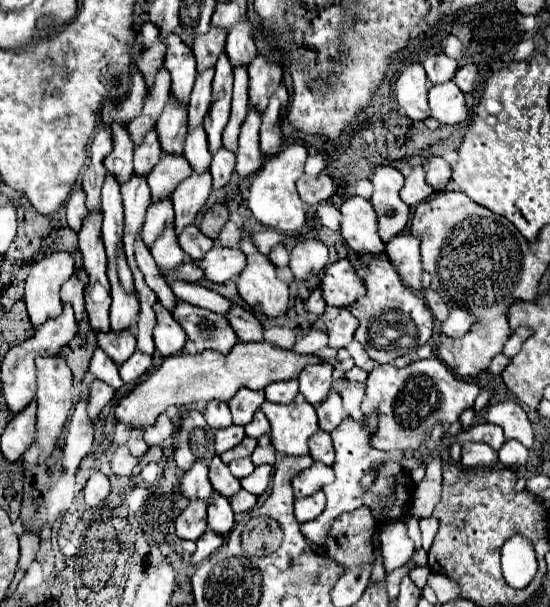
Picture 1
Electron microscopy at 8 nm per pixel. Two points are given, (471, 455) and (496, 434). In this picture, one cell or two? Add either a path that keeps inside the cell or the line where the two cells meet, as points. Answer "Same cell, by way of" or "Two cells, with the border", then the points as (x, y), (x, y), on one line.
Two cells, with the border (462, 444), (467, 443), (468, 441), (473, 441), (476, 443), (485, 443), (486, 445), (490, 445), (492, 449), (495, 449), (498, 452)

